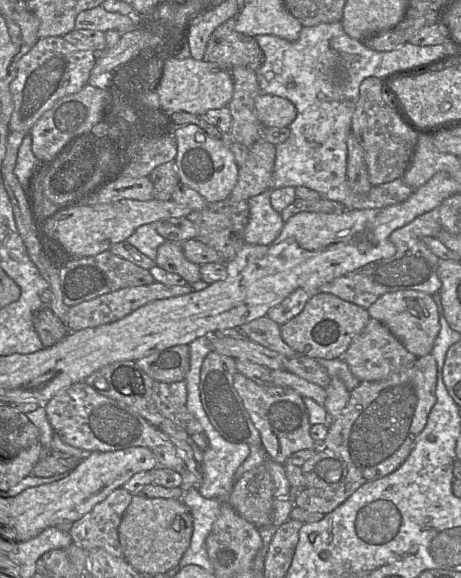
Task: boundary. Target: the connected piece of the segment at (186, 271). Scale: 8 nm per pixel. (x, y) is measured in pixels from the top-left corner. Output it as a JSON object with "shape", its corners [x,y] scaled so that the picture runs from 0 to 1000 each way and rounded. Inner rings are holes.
{"shape":[[[360,415],[343,427],[336,453],[347,464],[390,476],[408,491],[436,486],[432,458],[401,445],[393,419]]]}

